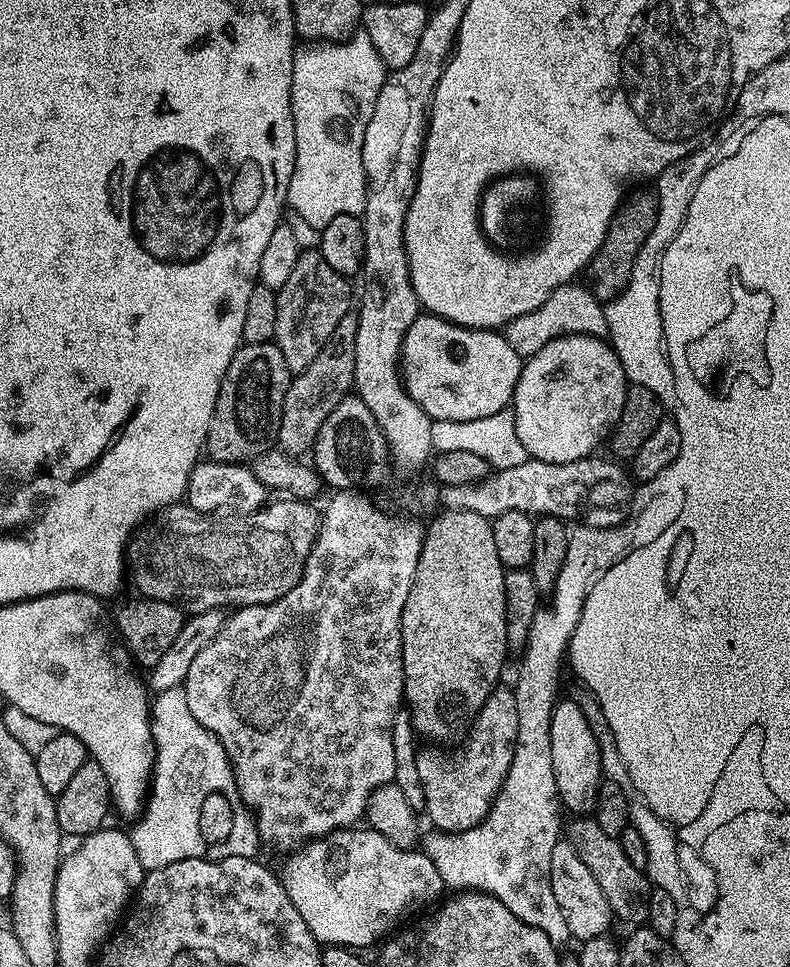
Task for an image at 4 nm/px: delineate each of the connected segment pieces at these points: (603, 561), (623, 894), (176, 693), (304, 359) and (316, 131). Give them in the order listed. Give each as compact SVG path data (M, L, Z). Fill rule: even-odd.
M580 526L580 528L573 527L568 533L568 549L566 550L566 562L562 562L562 574L556 576L556 585L551 590L550 599L547 601L546 606L541 606L538 611L534 614L534 626L530 626L530 634L528 635L528 641L525 642L522 649L522 655L524 655L524 661L520 664L520 673L516 676L516 684L514 683L514 691L516 694L516 701L518 702L518 742L516 743L516 749L514 750L514 762L510 762L510 770L506 774L504 784L500 788L499 792L496 793L496 799L492 802L492 808L488 812L488 817L481 823L477 828L471 828L465 832L457 832L455 834L449 834L441 832L439 830L433 831L433 836L426 835L422 840L423 851L427 852L429 858L434 862L434 866L438 866L438 874L444 879L445 885L452 890L471 890L474 892L484 892L487 896L493 896L498 898L498 902L502 902L502 906L506 906L511 912L518 918L522 918L522 922L526 922L530 926L534 926L538 930L542 930L542 934L546 934L546 938L550 938L550 942L557 946L563 946L564 943L570 940L568 934L568 927L566 926L566 918L562 918L562 910L558 906L558 898L554 898L554 890L550 886L550 861L551 855L554 850L554 846L560 842L560 836L558 836L558 810L560 811L559 796L557 794L557 786L554 782L553 774L553 758L551 757L550 751L550 722L552 721L552 714L555 710L555 706L558 702L560 694L558 690L560 688L560 676L562 670L566 664L566 657L568 651L568 644L570 638L574 634L574 626L578 626L578 618L582 618L582 606L586 602L587 590L589 584L596 576L599 576L600 572L612 562L612 552L620 552L624 550L628 544L628 538L624 534L624 538L620 538L618 532L600 532L598 529L589 528L587 526Z
M576 818L568 828L567 839L576 847L576 852L586 862L590 874L594 874L598 886L602 886L602 894L606 894L606 902L610 906L613 917L617 921L625 920L628 926L640 926L647 921L650 910L652 888L645 869L630 866L630 858L622 851L619 839L610 834L602 834L602 826L594 818Z
M183 687L155 693L150 704L150 723L156 747L150 795L144 811L133 823L137 824L130 829L134 850L145 870L203 857L206 845L198 826L202 802L215 792L228 792L228 788L224 788L224 780L236 780L232 773L232 761L228 759L220 740L206 730L194 714L190 714Z
M318 250L301 251L286 286L278 289L276 294L278 326L274 342L278 350L282 350L282 358L286 358L289 373L306 370L306 366L318 358L318 350L326 346L326 338L334 334L334 326L338 326L338 322L349 315L352 292L348 284L349 277L338 274L338 270L334 270Z
M357 30L346 40L339 42L308 42L297 47L292 59L292 117L296 157L290 174L290 186L286 201L295 215L311 226L322 229L338 214L363 217L366 206L366 174L362 166L362 138L366 134L366 122L374 114L374 102L386 79L386 69L374 42L363 30Z

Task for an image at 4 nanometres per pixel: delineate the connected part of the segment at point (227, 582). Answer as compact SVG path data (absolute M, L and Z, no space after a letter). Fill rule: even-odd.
M273 499L257 512L239 514L199 512L187 502L160 509L128 541L126 560L130 565L131 583L133 580L140 591L137 593L150 600L161 600L163 604L175 604L188 614L215 608L228 610L233 606L269 604L282 598L282 594L290 591L302 578L322 519L321 513L311 508L311 503L302 499L282 499Z

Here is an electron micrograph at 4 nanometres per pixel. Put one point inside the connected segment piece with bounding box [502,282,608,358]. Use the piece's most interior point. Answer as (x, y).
(572, 310)

